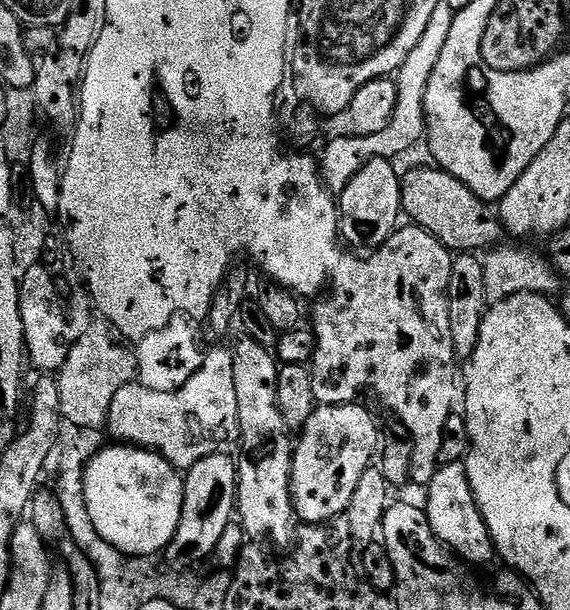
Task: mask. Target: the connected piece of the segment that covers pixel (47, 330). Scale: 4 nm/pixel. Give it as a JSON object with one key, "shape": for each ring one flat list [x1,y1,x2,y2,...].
{"shape":[[45,266,24,267,19,278,19,312,25,329,25,349,28,361,33,361,37,372,59,372,69,355,71,333,57,282]]}

